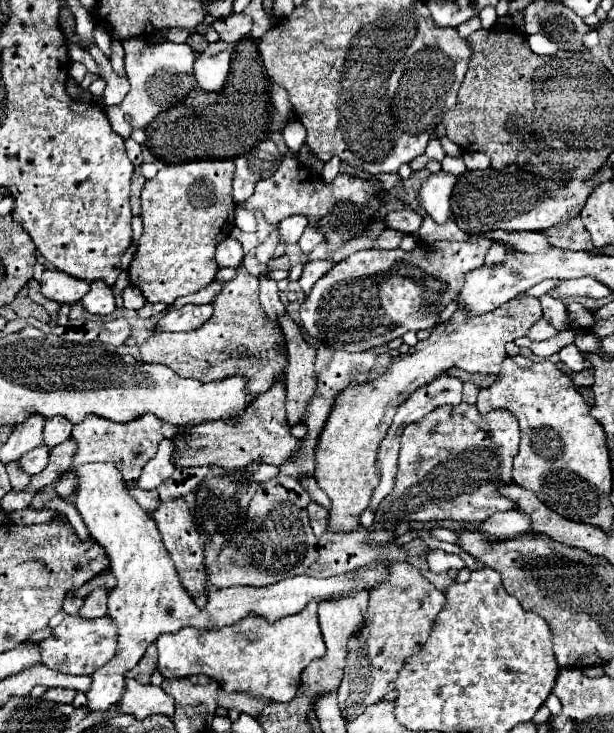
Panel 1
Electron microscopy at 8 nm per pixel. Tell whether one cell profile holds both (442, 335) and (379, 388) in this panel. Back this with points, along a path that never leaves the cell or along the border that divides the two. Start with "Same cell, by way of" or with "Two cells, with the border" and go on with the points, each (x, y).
Same cell, by way of (437, 346)

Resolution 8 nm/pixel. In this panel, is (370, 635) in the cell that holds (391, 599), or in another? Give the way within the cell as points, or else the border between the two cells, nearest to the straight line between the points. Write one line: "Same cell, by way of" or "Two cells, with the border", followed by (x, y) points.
Same cell, by way of (395, 623)

